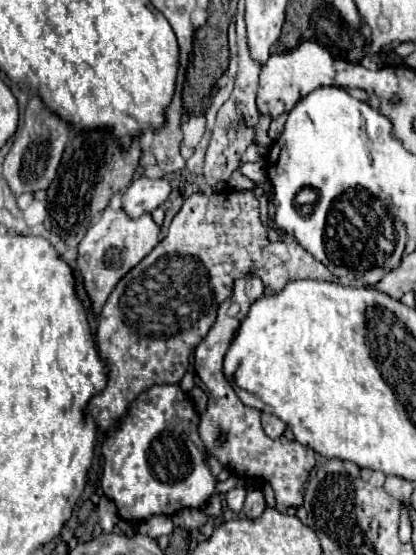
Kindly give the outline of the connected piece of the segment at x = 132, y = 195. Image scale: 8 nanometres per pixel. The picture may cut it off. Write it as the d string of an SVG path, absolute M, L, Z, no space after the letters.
M140 177L122 195L122 209L130 219L138 219L144 213L160 207L170 195L170 183L166 179Z

